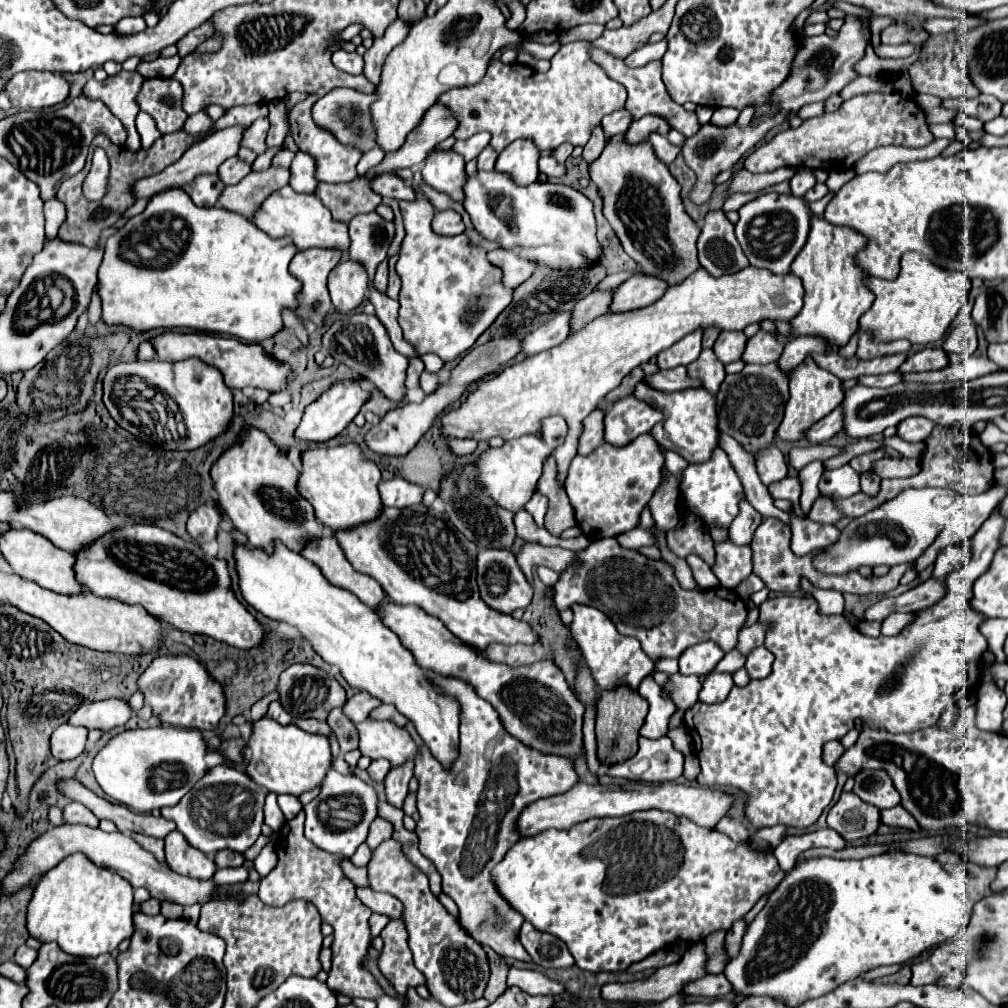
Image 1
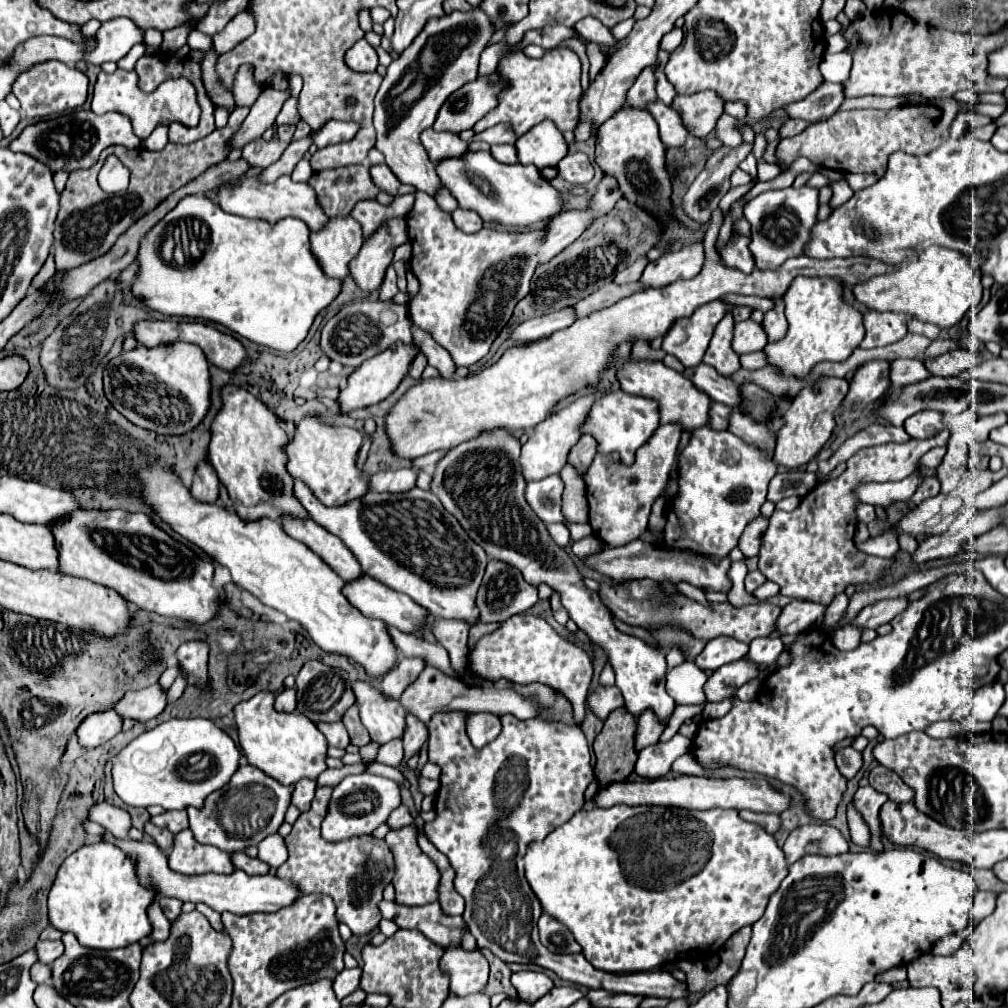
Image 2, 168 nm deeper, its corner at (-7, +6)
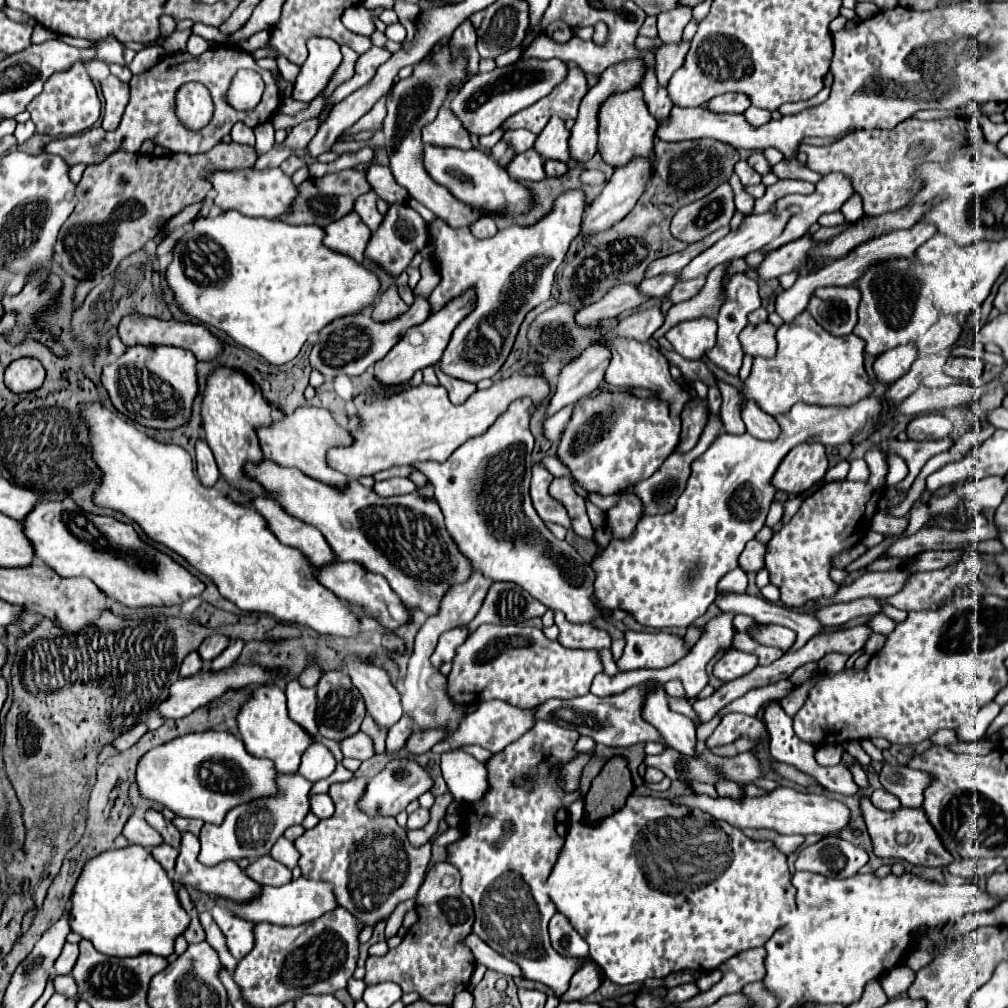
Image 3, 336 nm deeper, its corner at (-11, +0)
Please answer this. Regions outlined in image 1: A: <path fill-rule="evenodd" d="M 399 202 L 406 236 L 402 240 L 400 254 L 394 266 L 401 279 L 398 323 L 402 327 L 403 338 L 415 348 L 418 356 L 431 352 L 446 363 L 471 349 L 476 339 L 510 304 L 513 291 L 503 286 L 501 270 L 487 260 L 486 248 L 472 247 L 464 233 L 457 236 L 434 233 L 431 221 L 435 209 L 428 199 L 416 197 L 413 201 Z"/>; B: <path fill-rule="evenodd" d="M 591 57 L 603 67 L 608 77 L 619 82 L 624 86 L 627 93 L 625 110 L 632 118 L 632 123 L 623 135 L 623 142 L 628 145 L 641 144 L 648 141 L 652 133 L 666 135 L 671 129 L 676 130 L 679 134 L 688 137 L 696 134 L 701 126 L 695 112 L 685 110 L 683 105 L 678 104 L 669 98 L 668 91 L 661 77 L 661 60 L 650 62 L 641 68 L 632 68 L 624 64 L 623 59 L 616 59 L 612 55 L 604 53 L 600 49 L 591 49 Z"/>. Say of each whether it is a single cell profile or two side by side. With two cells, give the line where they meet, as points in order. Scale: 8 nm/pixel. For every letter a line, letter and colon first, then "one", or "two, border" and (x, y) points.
A: one
B: two, border (633, 121), (652, 113), (659, 116), (671, 128)

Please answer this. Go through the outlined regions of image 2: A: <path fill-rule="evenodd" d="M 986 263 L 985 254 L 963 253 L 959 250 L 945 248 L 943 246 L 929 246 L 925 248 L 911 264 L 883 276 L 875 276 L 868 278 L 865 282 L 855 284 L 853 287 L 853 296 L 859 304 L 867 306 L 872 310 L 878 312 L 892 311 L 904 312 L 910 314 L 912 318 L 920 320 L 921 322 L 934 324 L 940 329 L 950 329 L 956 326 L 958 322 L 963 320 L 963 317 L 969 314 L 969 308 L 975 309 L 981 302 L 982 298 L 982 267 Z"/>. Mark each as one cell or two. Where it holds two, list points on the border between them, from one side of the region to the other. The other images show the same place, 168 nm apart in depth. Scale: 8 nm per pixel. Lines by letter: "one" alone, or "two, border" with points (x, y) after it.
A: one

